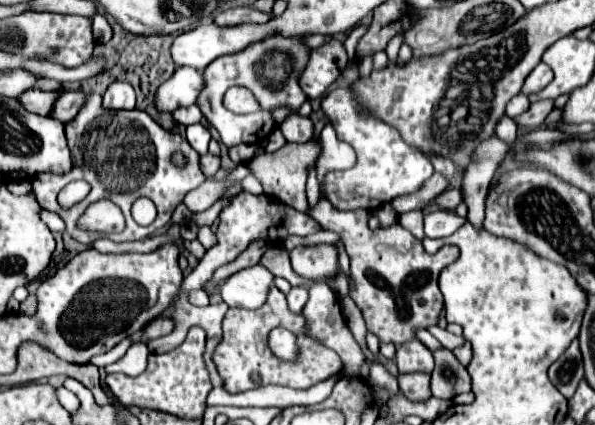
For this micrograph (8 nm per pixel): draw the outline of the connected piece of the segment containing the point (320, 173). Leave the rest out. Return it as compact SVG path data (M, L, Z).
M325 125L325 129L321 131L321 143L323 143L323 151L319 155L317 161L317 181L319 181L319 191L321 197L325 197L323 193L323 185L325 185L325 175L329 171L335 169L349 169L356 163L356 155L353 148L347 143L341 143L337 139L333 125Z

